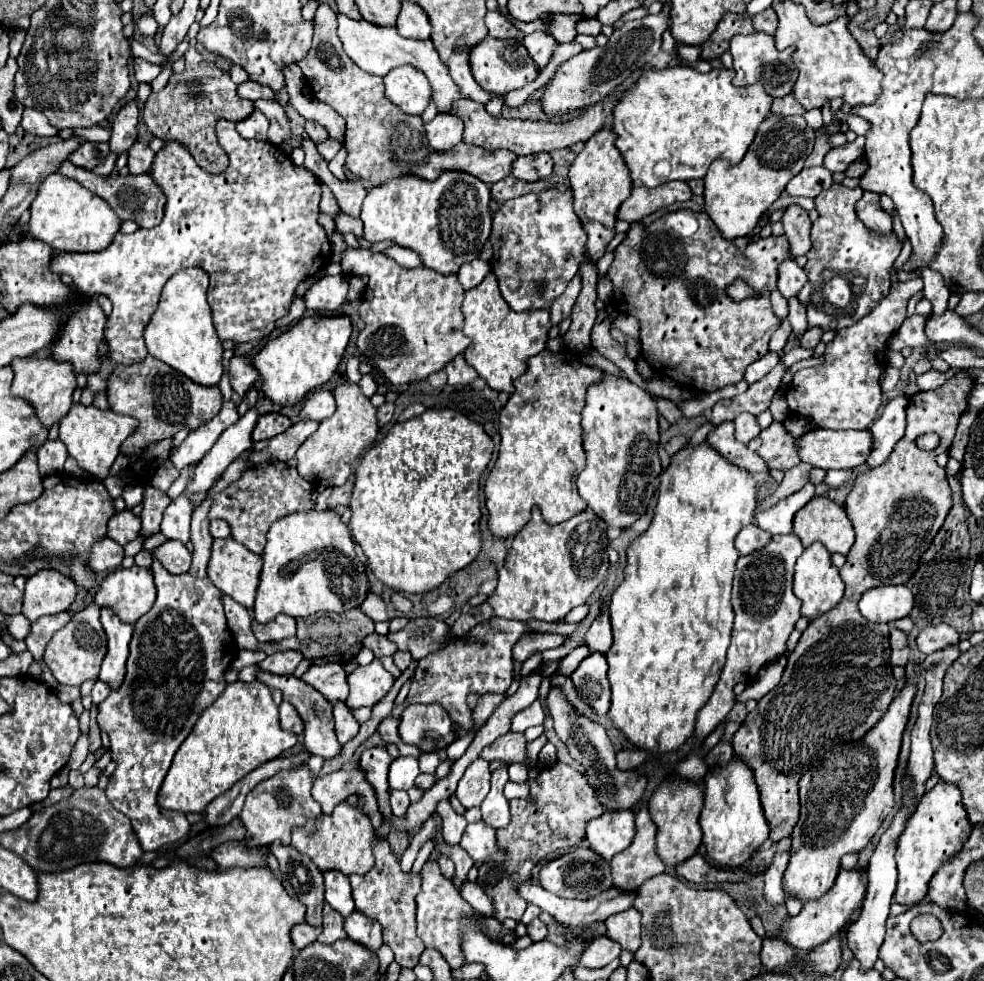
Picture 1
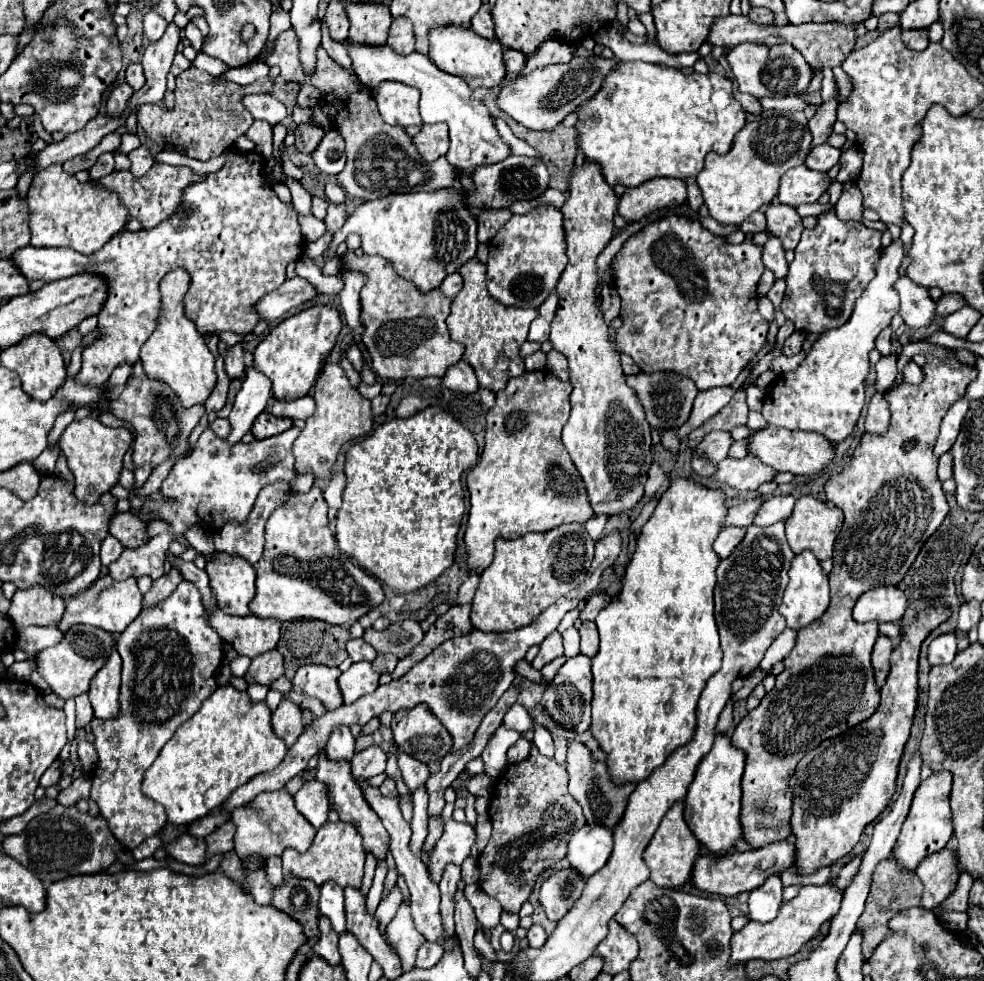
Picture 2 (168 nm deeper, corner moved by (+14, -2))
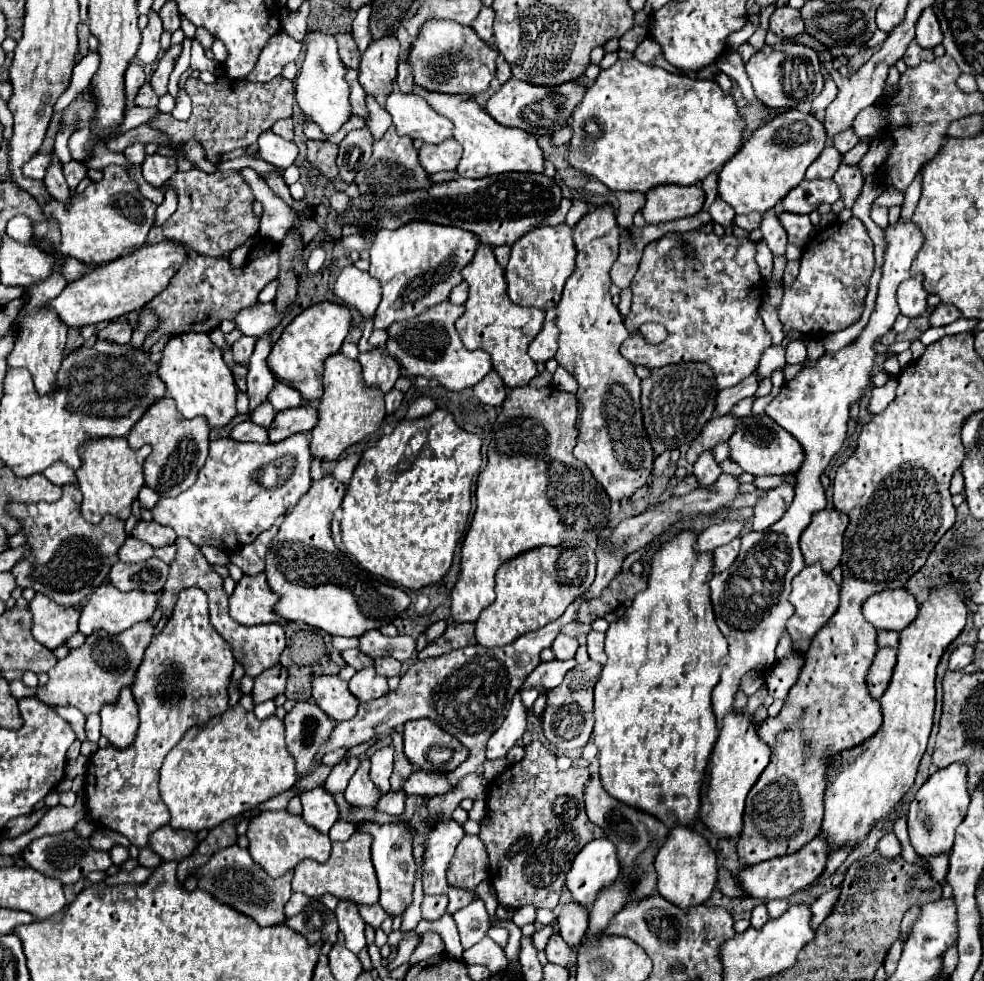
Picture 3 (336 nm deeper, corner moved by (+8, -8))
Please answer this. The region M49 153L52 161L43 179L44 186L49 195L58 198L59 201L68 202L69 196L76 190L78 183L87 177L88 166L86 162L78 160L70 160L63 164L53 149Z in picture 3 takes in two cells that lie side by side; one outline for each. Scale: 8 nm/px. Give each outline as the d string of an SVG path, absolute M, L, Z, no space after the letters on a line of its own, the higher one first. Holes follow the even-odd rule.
M53 149L49 153L52 161L43 179L44 186L46 186L49 195L58 198L59 201L68 202L72 191L68 187L66 177L64 177L63 163L59 160L58 156L56 156Z
M70 160L70 162L63 164L63 173L68 187L73 192L76 190L78 183L87 177L88 166L86 166L86 162L84 161Z

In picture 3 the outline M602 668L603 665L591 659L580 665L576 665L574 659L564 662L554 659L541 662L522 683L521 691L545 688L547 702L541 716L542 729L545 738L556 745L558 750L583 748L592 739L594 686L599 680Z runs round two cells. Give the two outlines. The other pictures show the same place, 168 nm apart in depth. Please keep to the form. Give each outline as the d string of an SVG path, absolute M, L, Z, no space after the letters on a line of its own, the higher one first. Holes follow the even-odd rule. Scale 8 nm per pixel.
M556 659L541 662L524 680L521 691L531 688L545 688L546 692L551 690L551 688L556 688L556 686L561 684L568 670L571 670L574 666L576 666L574 659L564 662Z
M588 660L576 665L565 674L559 686L547 690L547 702L541 716L545 738L556 745L558 750L574 750L583 748L589 742L594 726L594 686L598 682L603 665Z

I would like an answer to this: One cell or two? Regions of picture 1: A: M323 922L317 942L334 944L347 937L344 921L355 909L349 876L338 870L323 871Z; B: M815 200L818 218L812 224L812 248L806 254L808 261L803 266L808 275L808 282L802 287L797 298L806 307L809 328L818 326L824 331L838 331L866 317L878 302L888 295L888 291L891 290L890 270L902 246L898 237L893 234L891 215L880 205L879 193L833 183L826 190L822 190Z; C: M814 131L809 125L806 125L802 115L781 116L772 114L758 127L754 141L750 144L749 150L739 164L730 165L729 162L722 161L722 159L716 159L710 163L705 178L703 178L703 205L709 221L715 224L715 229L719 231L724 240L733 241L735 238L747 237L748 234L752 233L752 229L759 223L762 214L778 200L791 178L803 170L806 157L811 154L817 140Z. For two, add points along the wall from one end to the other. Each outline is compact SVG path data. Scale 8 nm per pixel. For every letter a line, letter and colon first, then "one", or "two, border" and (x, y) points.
A: two, border (325, 903), (336, 909), (345, 918)
B: two, border (864, 191), (855, 203), (855, 214), (869, 229), (879, 236), (892, 233)
C: one

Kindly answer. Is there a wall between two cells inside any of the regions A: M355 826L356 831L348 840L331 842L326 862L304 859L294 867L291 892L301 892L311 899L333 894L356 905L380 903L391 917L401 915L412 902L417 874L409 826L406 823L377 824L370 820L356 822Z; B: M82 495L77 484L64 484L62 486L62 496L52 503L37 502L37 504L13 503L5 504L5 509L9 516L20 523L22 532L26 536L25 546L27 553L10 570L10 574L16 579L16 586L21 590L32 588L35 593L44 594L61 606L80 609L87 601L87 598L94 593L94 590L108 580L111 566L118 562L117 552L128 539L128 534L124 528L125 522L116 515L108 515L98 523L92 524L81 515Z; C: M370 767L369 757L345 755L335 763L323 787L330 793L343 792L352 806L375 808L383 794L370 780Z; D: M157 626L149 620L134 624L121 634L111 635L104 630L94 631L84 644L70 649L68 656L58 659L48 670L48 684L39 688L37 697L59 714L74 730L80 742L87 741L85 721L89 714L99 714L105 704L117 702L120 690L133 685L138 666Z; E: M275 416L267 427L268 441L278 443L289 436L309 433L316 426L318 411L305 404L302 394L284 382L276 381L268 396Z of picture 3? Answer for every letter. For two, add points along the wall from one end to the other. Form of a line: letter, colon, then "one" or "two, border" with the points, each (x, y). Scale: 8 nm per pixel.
A: two, border (356, 831), (366, 832), (372, 838), (370, 858), (378, 885), (379, 902)
B: one
C: two, border (362, 756), (358, 767), (349, 778), (344, 792)
D: two, border (53, 707), (58, 705), (72, 706), (77, 708), (85, 717)
E: two, border (305, 405), (282, 409), (275, 413)

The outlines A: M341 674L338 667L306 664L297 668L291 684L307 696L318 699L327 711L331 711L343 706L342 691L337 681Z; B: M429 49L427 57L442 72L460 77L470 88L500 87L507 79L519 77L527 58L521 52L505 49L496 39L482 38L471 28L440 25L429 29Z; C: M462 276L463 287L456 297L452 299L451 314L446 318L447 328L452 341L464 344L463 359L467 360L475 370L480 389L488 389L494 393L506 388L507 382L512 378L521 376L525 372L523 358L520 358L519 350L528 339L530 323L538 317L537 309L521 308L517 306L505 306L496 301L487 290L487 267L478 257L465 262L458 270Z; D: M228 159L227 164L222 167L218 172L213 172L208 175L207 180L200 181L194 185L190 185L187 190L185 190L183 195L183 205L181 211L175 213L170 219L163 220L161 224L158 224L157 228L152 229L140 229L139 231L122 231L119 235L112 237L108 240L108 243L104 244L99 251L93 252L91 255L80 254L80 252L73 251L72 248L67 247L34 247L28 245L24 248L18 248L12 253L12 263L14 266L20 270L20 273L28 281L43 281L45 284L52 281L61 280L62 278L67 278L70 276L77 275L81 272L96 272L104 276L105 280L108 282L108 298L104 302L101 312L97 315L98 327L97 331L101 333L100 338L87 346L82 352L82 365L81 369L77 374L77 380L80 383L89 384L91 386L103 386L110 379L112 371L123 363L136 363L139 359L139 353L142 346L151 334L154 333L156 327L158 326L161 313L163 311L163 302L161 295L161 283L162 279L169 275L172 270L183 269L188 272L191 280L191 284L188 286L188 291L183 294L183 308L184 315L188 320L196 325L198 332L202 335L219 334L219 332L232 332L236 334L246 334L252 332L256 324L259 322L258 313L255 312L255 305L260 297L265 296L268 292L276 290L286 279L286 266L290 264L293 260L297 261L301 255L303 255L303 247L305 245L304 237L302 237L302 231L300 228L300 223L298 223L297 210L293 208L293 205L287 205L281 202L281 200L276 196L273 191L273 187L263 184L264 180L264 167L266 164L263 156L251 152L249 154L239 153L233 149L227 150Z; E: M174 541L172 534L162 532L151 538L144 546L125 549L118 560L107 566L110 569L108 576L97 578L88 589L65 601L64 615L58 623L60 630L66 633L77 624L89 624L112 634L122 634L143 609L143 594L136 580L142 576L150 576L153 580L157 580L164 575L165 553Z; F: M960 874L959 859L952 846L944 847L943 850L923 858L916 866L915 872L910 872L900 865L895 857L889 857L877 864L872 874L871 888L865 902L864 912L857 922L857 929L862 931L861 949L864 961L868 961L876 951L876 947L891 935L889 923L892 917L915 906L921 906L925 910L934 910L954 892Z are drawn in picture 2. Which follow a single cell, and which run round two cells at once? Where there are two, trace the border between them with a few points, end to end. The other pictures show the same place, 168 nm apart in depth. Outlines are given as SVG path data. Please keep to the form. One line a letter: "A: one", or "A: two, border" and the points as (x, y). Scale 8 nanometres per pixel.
A: one
B: two, border (504, 48), (502, 50), (502, 58), (507, 78)
C: one
D: one
E: two, border (108, 575), (116, 580), (131, 577), (136, 579)
F: two, border (915, 872), (923, 885), (920, 905)

